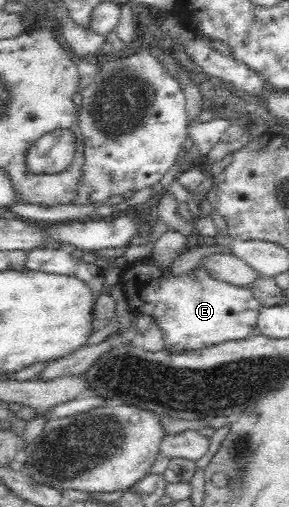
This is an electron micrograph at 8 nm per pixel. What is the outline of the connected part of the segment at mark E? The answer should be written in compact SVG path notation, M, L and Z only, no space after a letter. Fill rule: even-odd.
M149 257L138 259L131 264L120 268L119 283L127 298L130 312L146 313L152 318L158 327L162 329L165 351L170 354L182 354L182 352L196 352L210 348L216 344L222 344L231 340L242 340L249 337L250 332L257 328L257 318L263 307L253 293L238 285L216 280L207 275L207 272L195 267L187 274L173 276L169 269L160 270Z

